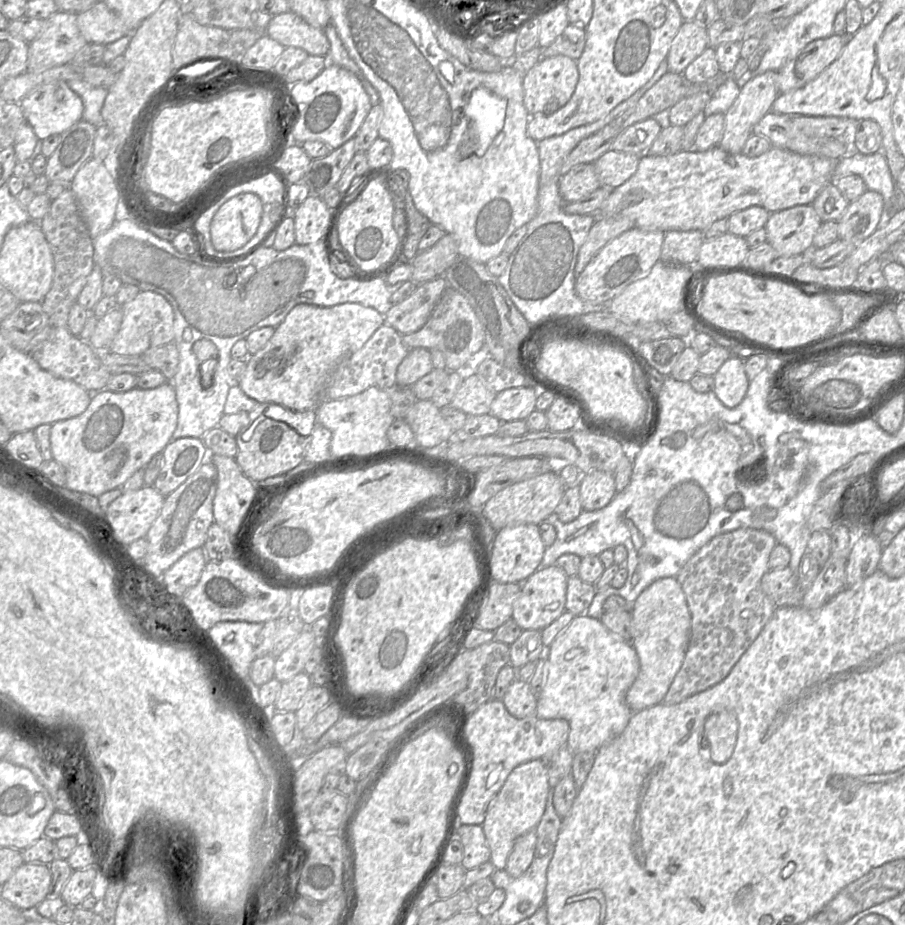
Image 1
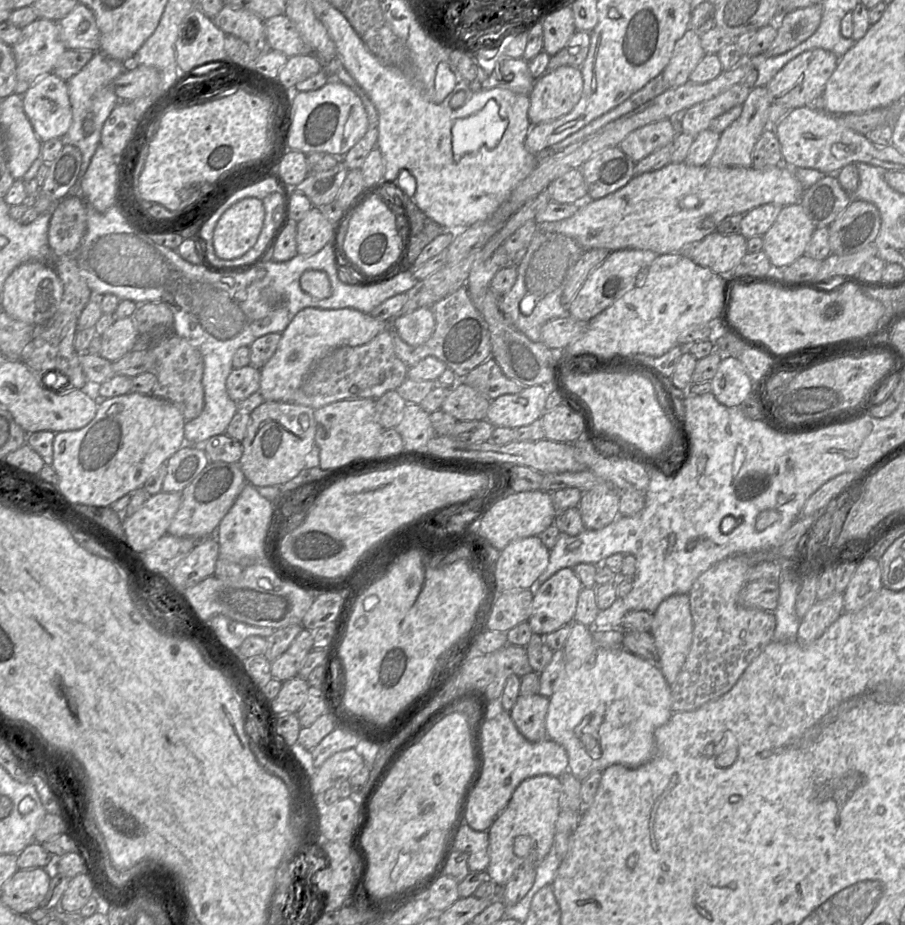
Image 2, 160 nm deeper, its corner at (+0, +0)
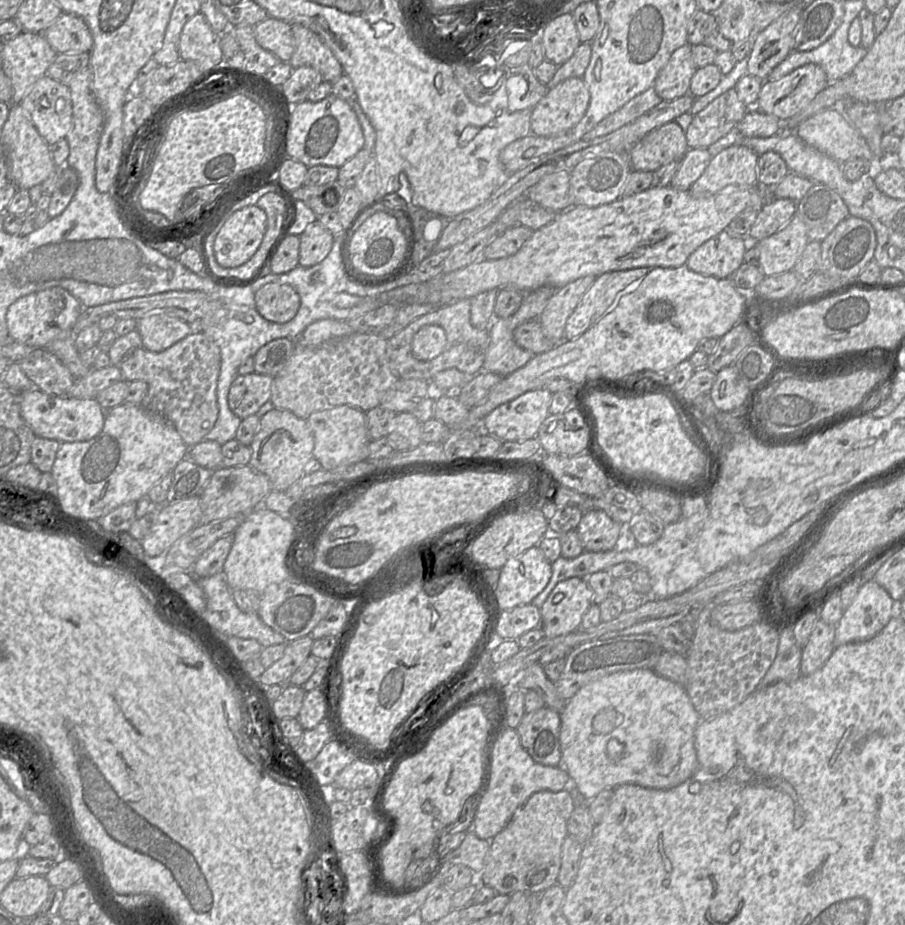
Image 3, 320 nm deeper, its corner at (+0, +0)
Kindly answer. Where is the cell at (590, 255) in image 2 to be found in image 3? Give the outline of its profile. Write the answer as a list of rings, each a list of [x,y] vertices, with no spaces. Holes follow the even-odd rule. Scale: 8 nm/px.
[[[588,275],[568,283],[556,290],[541,315],[537,318],[545,336],[553,343],[564,340],[567,320],[584,293],[593,284],[596,277]]]

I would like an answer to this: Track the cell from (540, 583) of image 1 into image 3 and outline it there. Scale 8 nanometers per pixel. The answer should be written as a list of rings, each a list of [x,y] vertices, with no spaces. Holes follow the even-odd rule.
[[[572,577],[559,582],[540,608],[541,627],[545,637],[553,638],[578,630],[583,615],[592,603],[593,592],[586,579]]]

